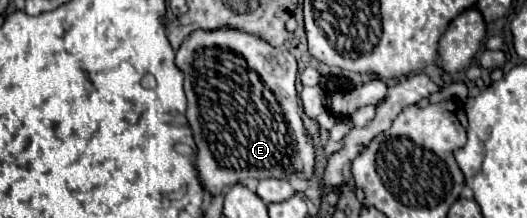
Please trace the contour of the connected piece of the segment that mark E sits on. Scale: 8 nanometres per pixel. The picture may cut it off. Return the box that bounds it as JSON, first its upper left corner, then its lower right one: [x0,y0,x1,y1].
[175,30,317,196]

